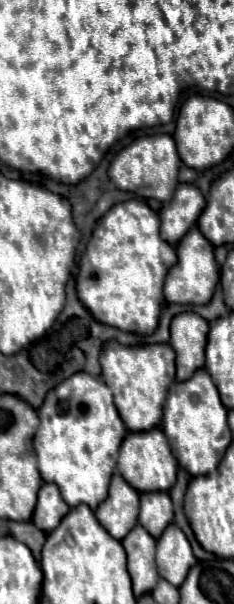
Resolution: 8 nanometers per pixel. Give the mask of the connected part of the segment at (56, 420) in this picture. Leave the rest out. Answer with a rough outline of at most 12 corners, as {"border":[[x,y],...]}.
{"border":[[100,377],[38,409],[40,477],[96,509],[126,427]]}

